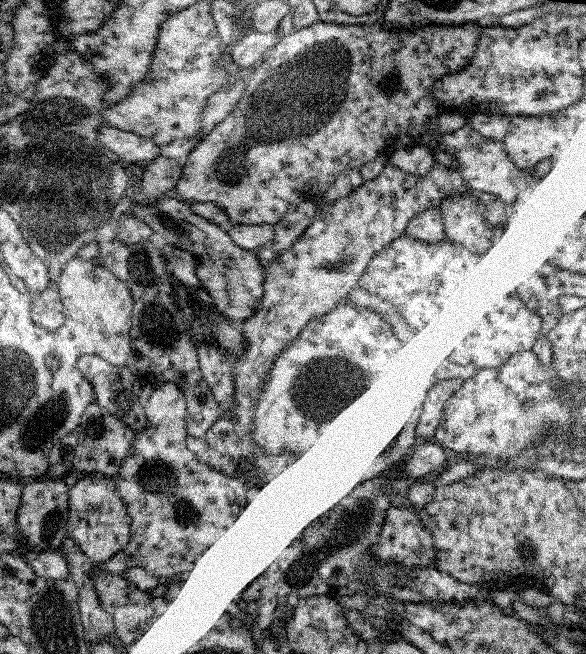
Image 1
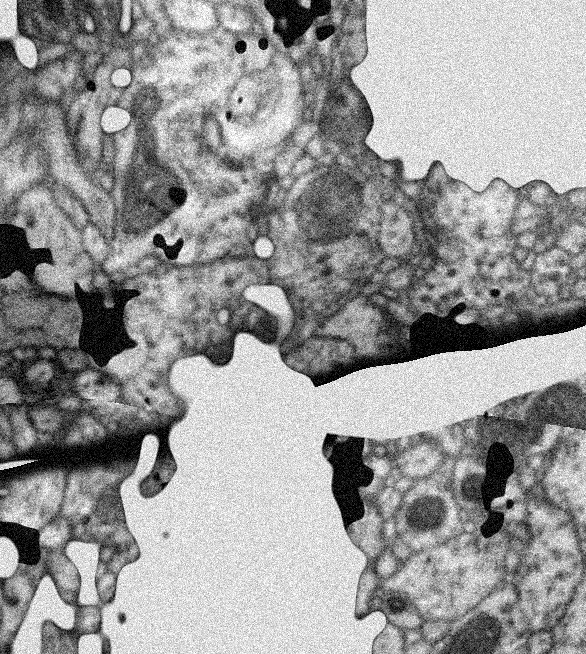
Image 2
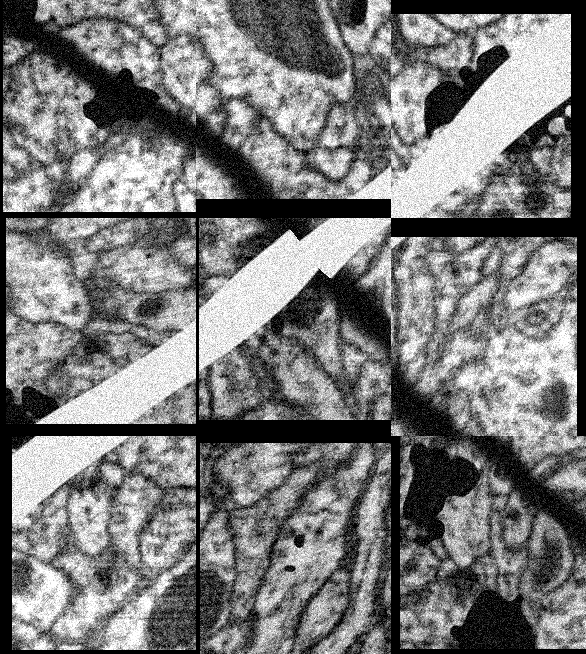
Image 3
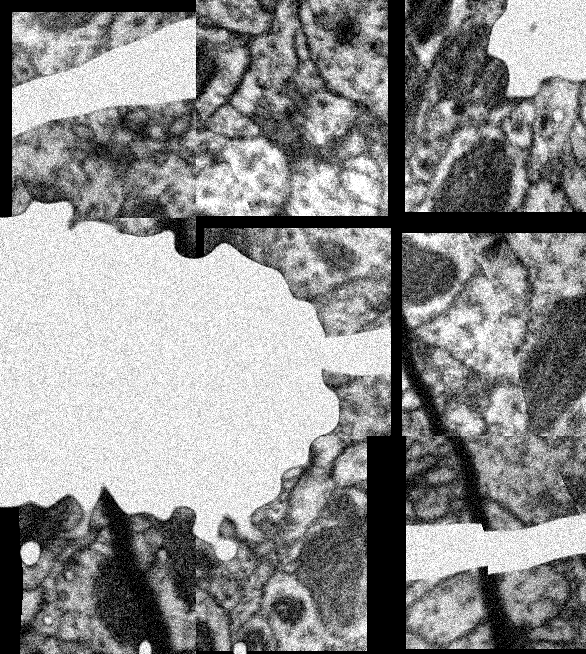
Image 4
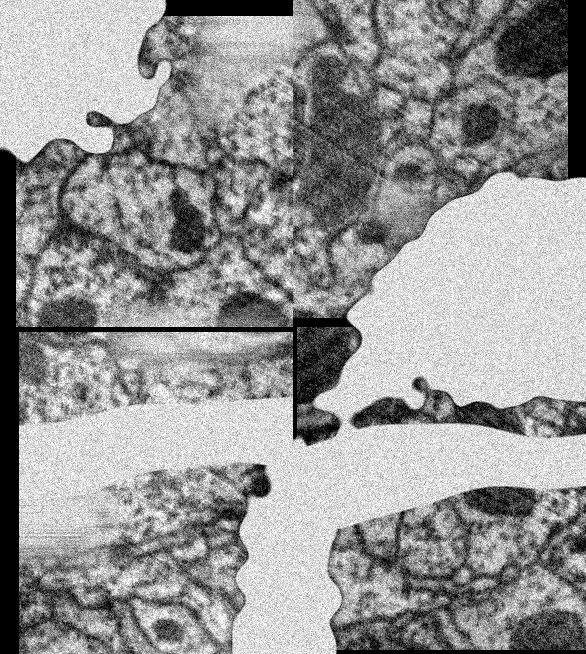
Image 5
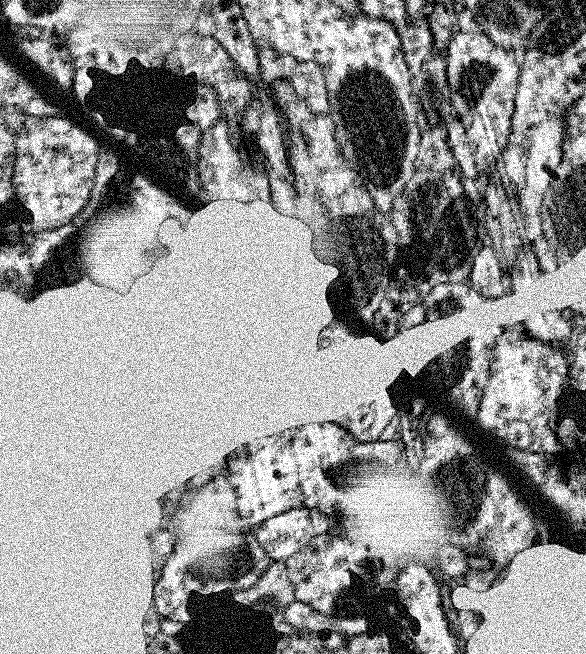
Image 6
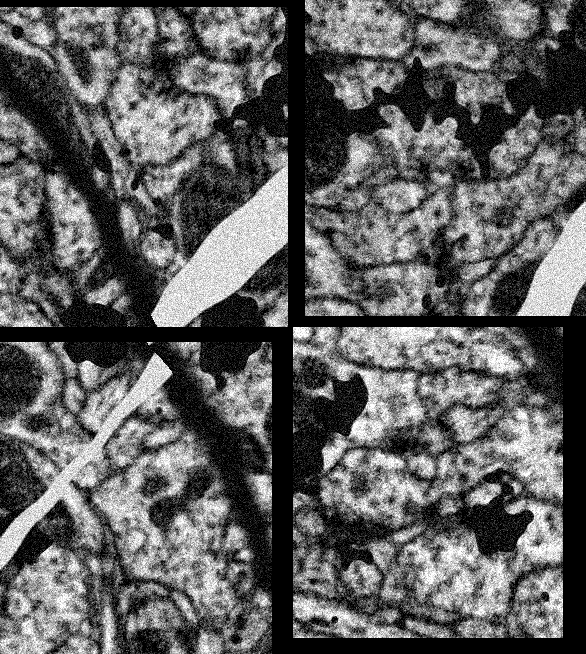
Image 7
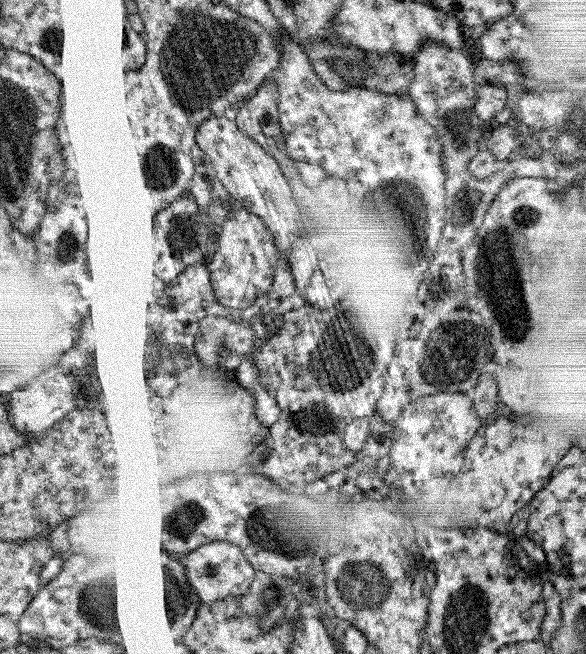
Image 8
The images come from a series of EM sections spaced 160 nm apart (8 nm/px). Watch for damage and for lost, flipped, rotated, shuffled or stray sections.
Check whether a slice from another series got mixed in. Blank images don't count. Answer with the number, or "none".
2

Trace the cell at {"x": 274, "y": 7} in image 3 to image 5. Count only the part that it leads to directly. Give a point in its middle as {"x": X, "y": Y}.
{"x": 517, "y": 96}

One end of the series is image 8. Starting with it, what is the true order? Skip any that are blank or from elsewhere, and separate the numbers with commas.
8, 6, 4, 5, 1, 7, 3

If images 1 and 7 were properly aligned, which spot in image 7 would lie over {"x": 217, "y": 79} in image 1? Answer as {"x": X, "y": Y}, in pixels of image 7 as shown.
{"x": 101, "y": 69}

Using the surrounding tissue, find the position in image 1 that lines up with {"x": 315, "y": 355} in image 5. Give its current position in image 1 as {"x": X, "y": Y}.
{"x": 4, "y": 385}

